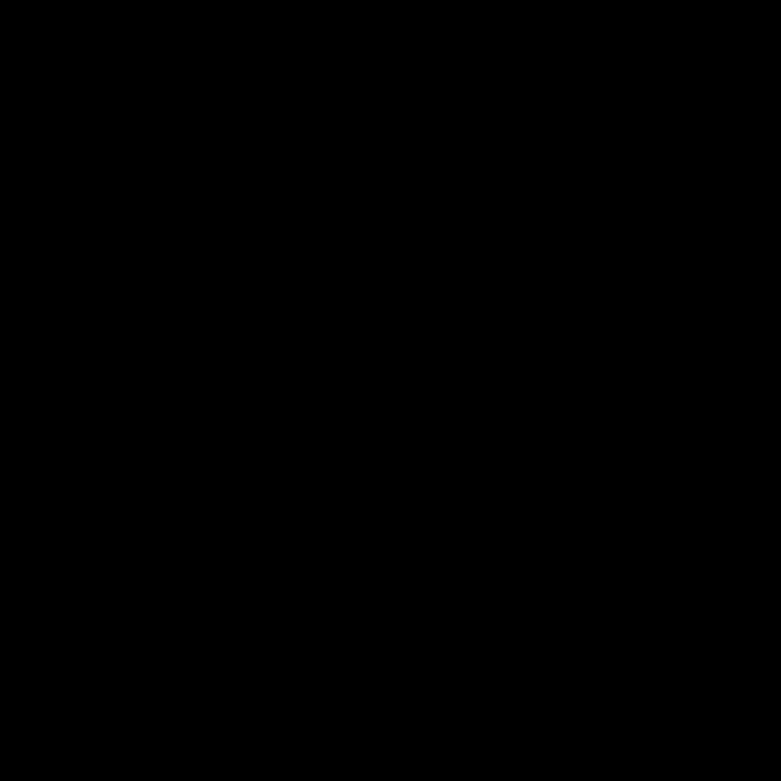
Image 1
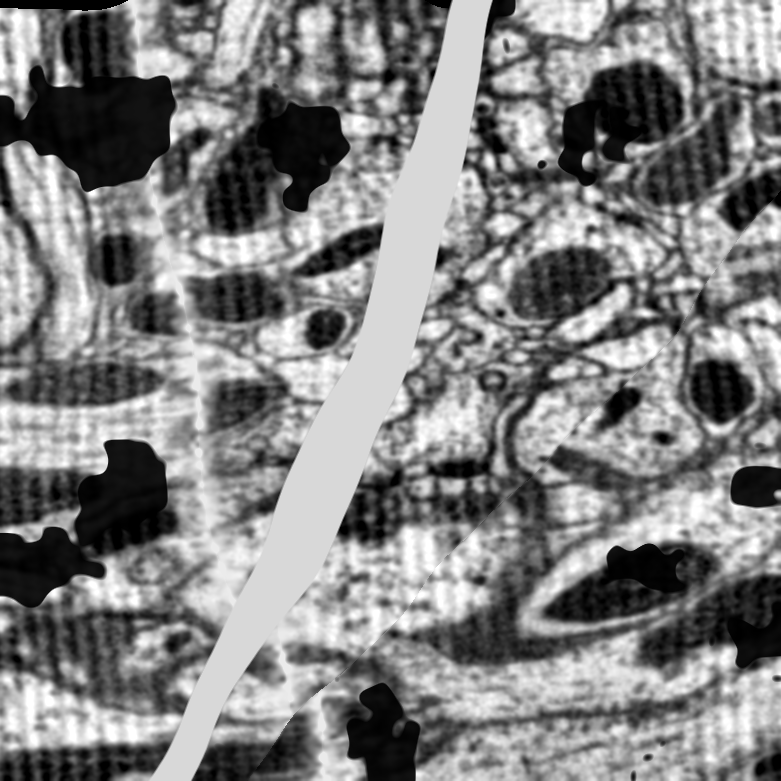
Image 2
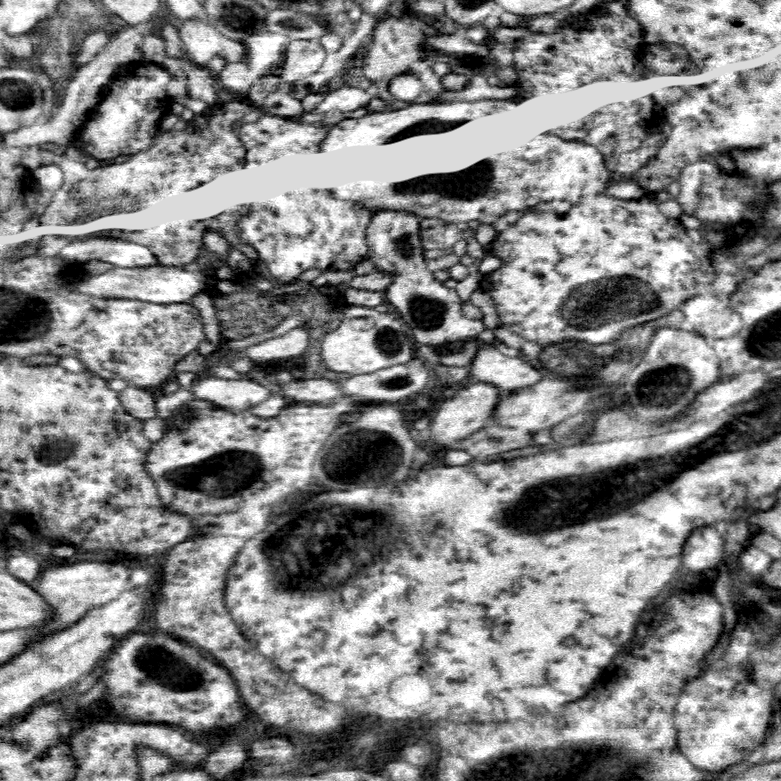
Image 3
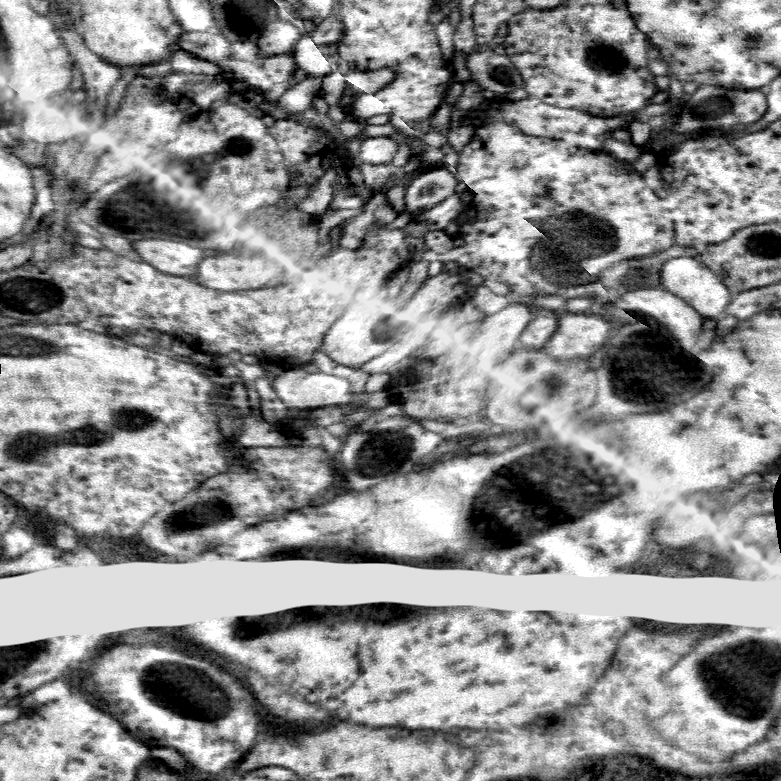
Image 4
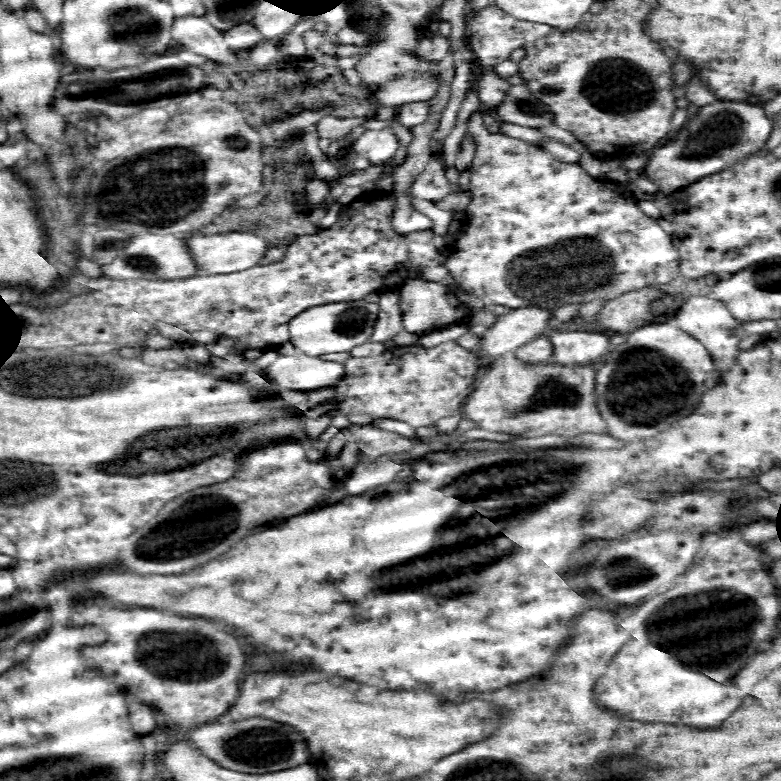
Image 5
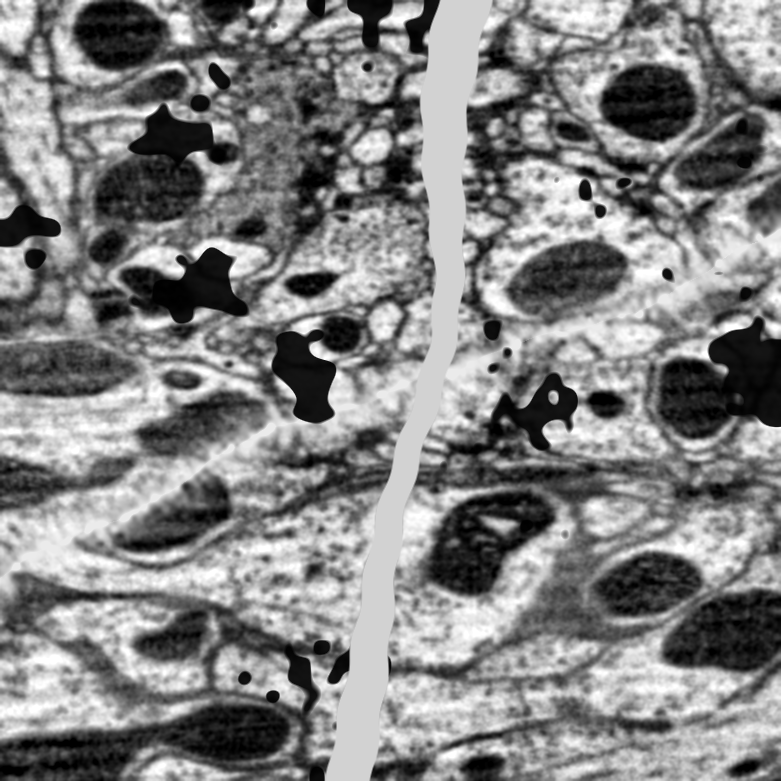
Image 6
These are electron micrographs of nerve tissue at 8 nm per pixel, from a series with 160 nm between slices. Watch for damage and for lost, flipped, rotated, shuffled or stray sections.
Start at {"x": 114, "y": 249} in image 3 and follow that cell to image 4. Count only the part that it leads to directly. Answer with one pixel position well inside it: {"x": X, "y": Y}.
{"x": 168, "y": 257}

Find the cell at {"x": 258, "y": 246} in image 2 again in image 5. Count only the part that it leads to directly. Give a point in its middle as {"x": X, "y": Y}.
{"x": 222, "y": 254}

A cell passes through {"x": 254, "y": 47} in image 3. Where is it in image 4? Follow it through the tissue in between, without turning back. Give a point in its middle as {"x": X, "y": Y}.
{"x": 278, "y": 39}

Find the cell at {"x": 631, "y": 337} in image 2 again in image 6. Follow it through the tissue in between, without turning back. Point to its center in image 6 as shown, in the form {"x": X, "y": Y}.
{"x": 631, "y": 340}

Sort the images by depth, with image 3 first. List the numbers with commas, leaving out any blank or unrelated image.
3, 4, 5, 6, 2

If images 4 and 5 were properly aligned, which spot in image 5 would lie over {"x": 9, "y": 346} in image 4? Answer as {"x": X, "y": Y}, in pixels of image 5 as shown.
{"x": 1, "y": 379}

